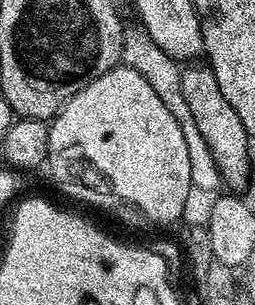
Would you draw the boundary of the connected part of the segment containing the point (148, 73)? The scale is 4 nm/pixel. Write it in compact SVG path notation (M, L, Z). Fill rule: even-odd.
M139 27L126 28L124 34L125 38L121 44L121 61L124 68L139 71L139 75L143 75L143 79L147 79L147 83L151 83L155 95L159 95L159 99L163 99L167 111L171 111L171 115L175 115L175 119L183 131L183 139L187 142L187 155L191 158L193 189L199 191L199 189L218 188L220 190L223 182L215 167L215 159L207 147L207 139L199 133L199 126L195 123L195 115L191 115L191 107L187 107L187 102L183 100L182 66L175 59L171 59L171 55L159 51L155 39L151 39L151 35L144 33L143 29Z

